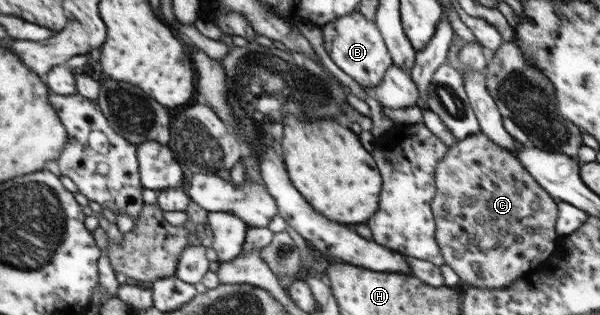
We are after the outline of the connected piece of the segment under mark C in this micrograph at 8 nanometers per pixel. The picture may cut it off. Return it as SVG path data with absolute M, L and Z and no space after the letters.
M476 133L447 147L435 172L436 196L431 203L435 220L435 239L445 264L451 266L463 282L483 289L509 287L526 271L536 269L558 249L556 232L557 201L552 199L524 168L518 157Z

